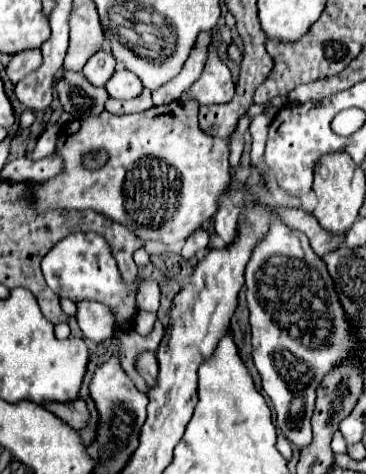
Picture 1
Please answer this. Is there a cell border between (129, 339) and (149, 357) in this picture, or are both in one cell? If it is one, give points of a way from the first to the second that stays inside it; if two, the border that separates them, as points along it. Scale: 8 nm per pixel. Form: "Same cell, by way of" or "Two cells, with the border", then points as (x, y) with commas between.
Two cells, with the border (148, 390), (146, 380), (138, 374), (134, 362), (138, 354), (146, 350), (155, 351)

